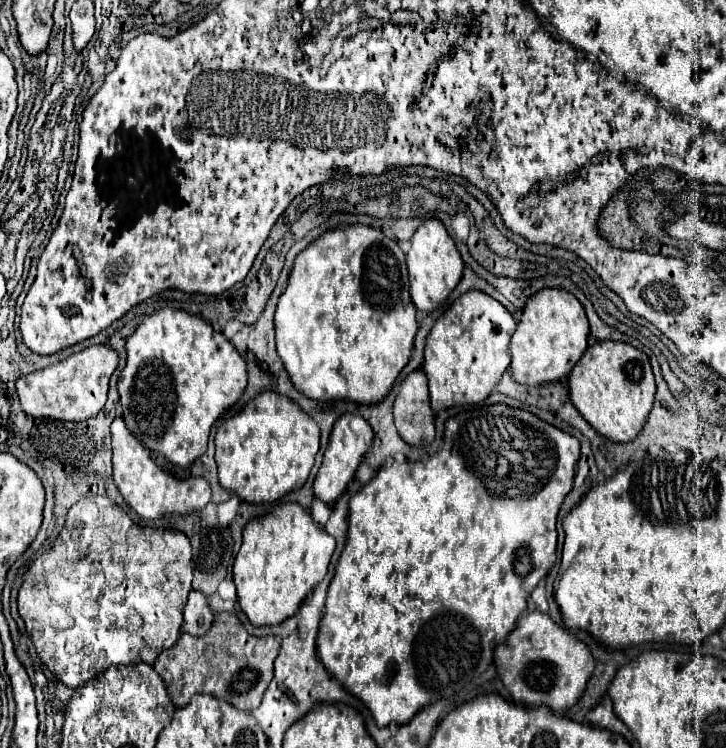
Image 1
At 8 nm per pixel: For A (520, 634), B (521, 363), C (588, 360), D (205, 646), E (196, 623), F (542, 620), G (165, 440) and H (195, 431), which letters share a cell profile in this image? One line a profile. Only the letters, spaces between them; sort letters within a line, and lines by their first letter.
A F
B
C
D
E
G H

